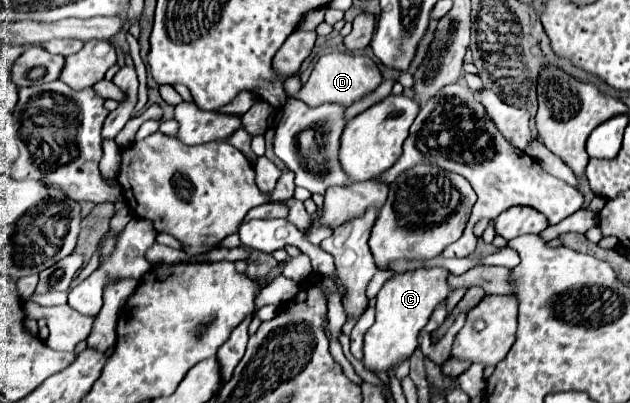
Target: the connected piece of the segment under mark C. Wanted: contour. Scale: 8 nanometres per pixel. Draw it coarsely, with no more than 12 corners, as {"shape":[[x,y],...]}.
{"shape":[[442,267],[400,273],[380,289],[364,335],[368,371],[414,355],[448,297]]}

